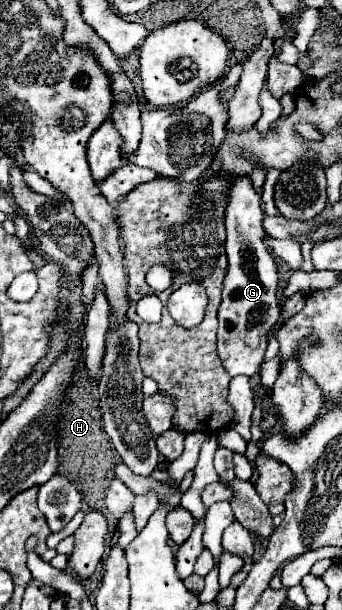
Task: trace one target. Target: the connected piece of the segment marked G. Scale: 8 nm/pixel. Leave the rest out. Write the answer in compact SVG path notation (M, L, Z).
M234 176L226 206L228 208L224 212L224 226L228 234L226 254L230 266L224 282L222 304L218 310L218 356L230 376L244 374L252 378L260 372L260 364L268 346L268 332L280 316L280 306L276 298L278 268L264 242L264 212L260 208L260 192L254 190L250 178Z

